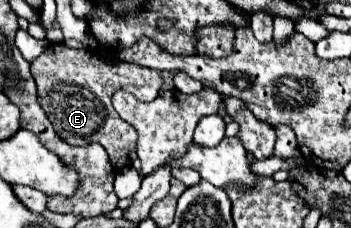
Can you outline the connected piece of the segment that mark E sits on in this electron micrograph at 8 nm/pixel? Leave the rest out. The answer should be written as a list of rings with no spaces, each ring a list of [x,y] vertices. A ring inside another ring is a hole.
[[[60,42],[48,44],[32,62],[30,72],[36,80],[40,106],[64,142],[72,146],[88,146],[96,142],[104,146],[114,168],[132,164],[136,158],[138,134],[132,126],[126,126],[126,122],[120,120],[110,98],[116,90],[128,90],[138,100],[154,100],[162,88],[162,74],[158,70],[140,68],[128,62],[104,62],[94,50],[74,50]]]

